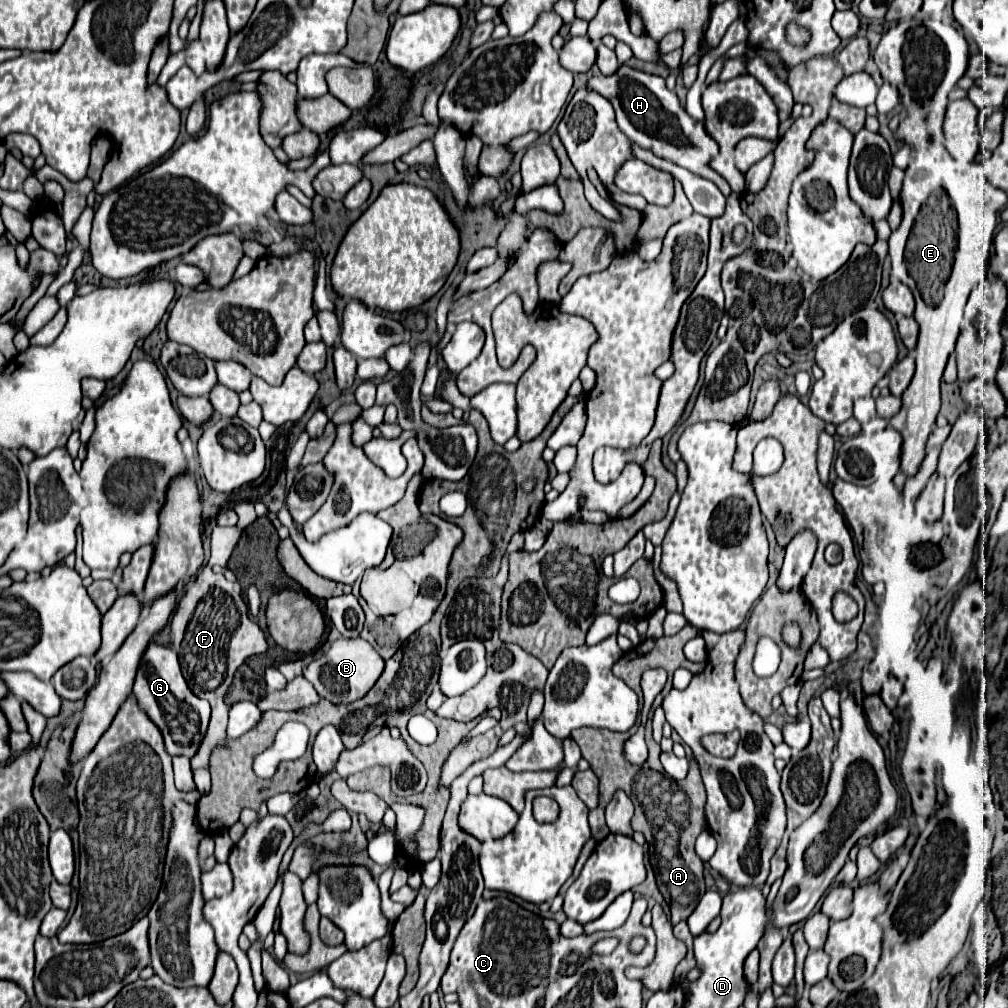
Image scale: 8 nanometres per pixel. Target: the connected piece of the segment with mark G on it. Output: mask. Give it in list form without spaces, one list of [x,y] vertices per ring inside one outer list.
[[[154,642],[148,646],[148,652],[144,654],[144,664],[140,664],[140,672],[136,674],[134,696],[138,700],[138,706],[146,712],[146,716],[160,728],[170,756],[192,758],[198,752],[200,742],[208,730],[212,708],[210,708],[208,700],[198,698],[190,690],[190,686],[182,674],[176,652],[172,652],[166,646],[154,644]]]

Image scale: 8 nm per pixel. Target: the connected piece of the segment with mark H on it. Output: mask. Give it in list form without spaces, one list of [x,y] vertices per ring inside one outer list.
[[[622,66],[612,76],[592,78],[586,86],[596,90],[596,92],[600,92],[604,98],[608,98],[614,104],[616,122],[618,122],[620,130],[634,144],[638,144],[644,150],[654,152],[658,158],[670,160],[670,162],[690,170],[692,174],[698,174],[698,176],[702,176],[706,180],[712,180],[720,188],[720,192],[724,196],[732,194],[730,184],[718,172],[708,168],[708,160],[718,152],[716,140],[712,140],[706,134],[702,122],[694,120],[686,112],[686,108],[680,104],[680,98],[676,96],[676,92],[666,88],[664,78],[640,72],[640,70],[634,70],[630,66]]]

